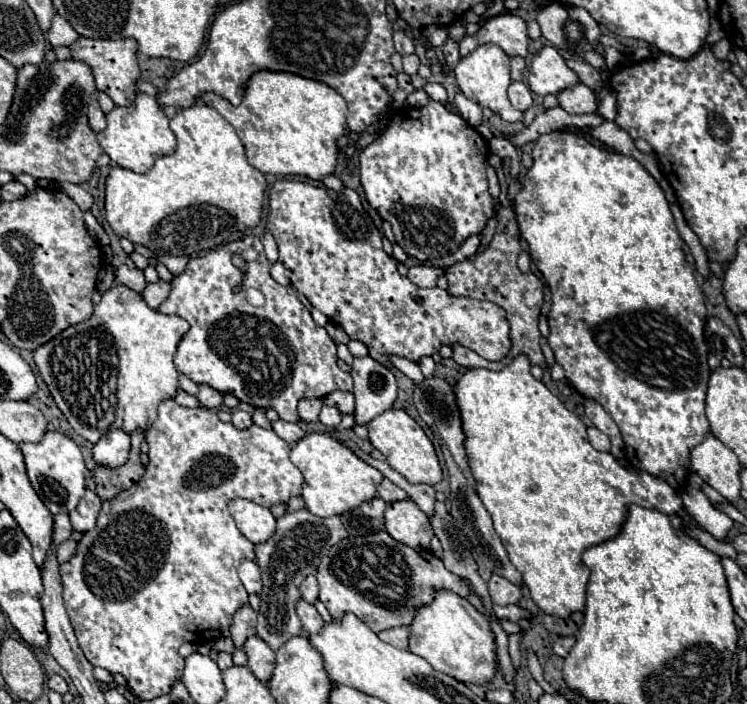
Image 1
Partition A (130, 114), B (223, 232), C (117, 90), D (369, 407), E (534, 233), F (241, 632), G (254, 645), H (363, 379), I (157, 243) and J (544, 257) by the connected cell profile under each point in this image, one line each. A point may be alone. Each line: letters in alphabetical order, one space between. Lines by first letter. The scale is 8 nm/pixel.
A
B I
C
D H
E J
F
G

